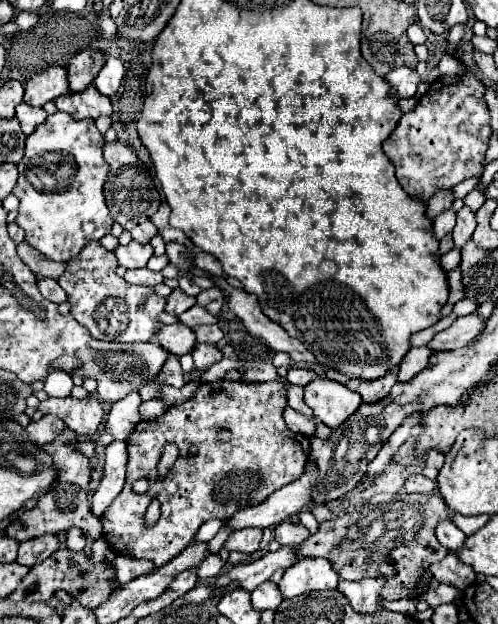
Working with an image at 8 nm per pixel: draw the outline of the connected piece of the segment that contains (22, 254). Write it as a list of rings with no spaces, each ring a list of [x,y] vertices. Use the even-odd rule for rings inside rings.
[[[21,242],[17,246],[17,254],[35,272],[37,278],[53,278],[53,280],[57,280],[65,270],[65,262],[55,262],[55,260],[43,258],[43,254],[35,252],[35,248],[29,246],[27,242]]]

